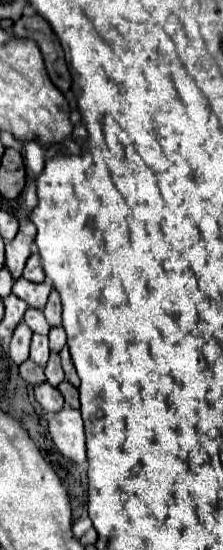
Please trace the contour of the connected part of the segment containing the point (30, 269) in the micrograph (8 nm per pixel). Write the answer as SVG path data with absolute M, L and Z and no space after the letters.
M33 252L25 264L25 270L23 270L23 278L27 278L29 282L43 282L45 280L45 272L41 268L41 260L39 260L39 254Z

